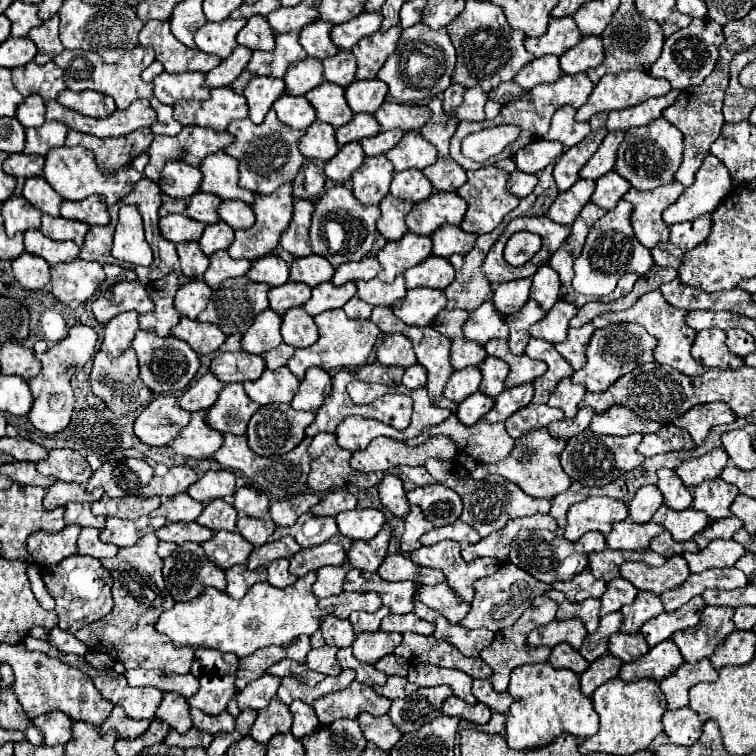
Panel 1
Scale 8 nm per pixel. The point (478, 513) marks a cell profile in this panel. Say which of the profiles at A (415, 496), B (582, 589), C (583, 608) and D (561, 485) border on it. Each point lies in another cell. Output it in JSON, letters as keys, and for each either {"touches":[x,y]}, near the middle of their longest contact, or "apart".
{"A":{"touches":[455,493]},"B":"apart","C":"apart","D":{"touches":[513,483]}}

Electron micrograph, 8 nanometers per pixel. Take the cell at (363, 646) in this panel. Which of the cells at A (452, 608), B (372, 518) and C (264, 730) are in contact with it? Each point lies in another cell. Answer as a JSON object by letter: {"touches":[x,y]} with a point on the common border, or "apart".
{"A":"apart","B":"apart","C":"apart"}

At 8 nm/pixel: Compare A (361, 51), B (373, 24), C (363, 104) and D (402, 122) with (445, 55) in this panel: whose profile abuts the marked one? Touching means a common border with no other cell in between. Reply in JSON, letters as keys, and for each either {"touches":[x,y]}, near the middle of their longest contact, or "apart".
{"A":{"touches":[391,54]},"B":"apart","C":{"touches":[384,82]},"D":{"touches":[409,103]}}

